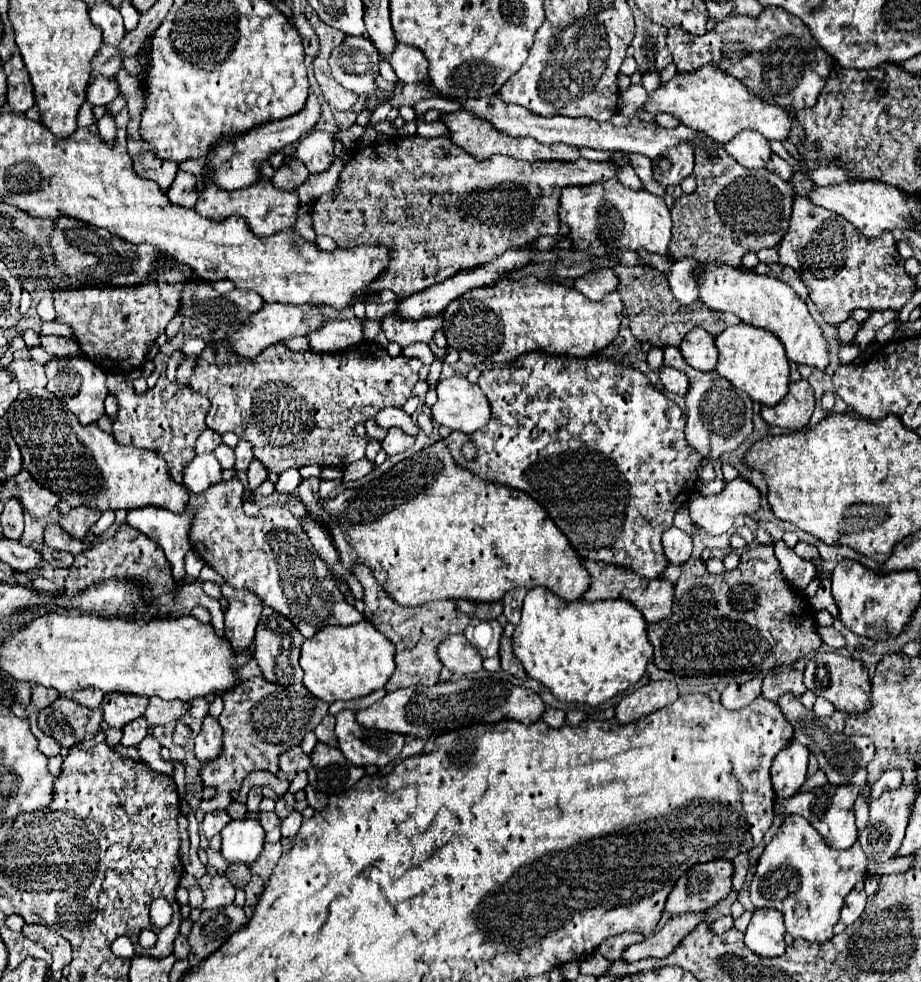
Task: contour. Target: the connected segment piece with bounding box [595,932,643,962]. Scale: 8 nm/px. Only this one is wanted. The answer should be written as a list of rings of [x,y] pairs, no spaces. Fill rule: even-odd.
[[[629,932],[629,934],[619,934],[613,938],[607,938],[595,952],[601,954],[603,958],[607,958],[609,962],[615,962],[621,958],[621,954],[627,950],[627,946],[637,944],[643,940],[643,934],[639,932]]]

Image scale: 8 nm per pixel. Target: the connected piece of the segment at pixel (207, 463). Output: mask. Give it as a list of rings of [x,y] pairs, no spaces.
[[[215,454],[195,456],[191,464],[187,464],[187,468],[183,470],[183,484],[195,494],[205,492],[221,480],[221,464],[219,460],[215,460]]]

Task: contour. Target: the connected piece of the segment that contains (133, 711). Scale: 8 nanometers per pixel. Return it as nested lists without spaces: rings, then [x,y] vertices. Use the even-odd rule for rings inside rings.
[[[111,692],[103,698],[103,720],[107,726],[123,728],[131,720],[143,716],[149,698],[145,696],[123,696],[123,692]]]

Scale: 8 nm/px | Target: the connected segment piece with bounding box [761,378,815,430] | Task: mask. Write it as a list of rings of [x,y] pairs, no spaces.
[[[805,378],[789,384],[789,394],[775,406],[761,406],[761,418],[779,428],[797,430],[803,428],[813,414],[815,398]]]

